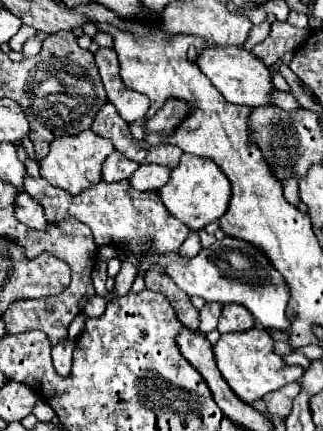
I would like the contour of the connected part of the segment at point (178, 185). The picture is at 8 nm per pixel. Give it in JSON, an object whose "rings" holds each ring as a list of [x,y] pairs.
{"rings":[[[184,154],[180,158],[178,168],[170,172],[170,180],[158,190],[158,194],[170,216],[176,216],[190,230],[198,232],[204,230],[206,224],[216,222],[226,212],[230,200],[230,182],[226,180],[224,172],[216,168],[212,160]]]}

